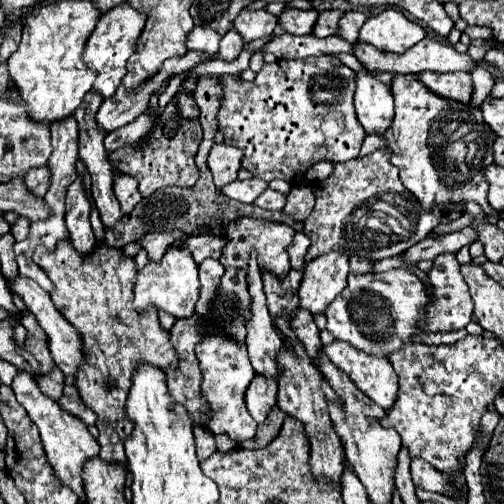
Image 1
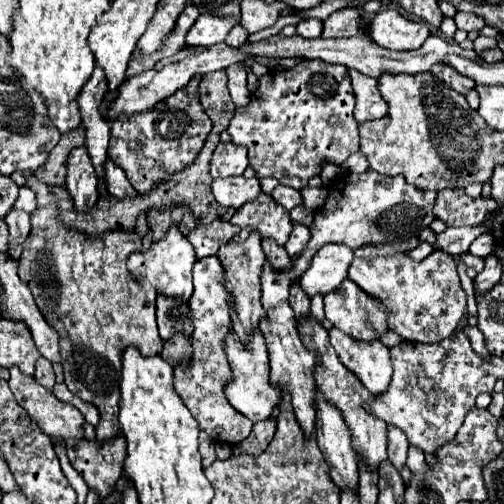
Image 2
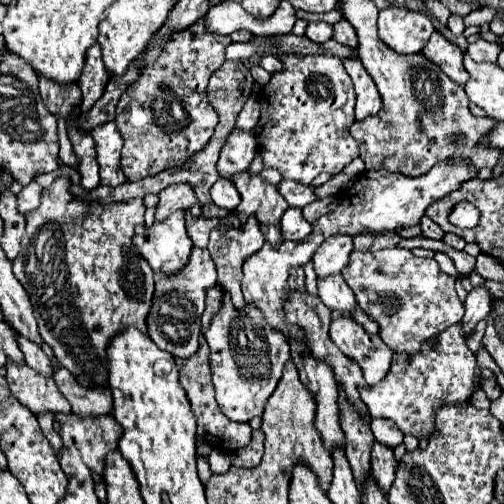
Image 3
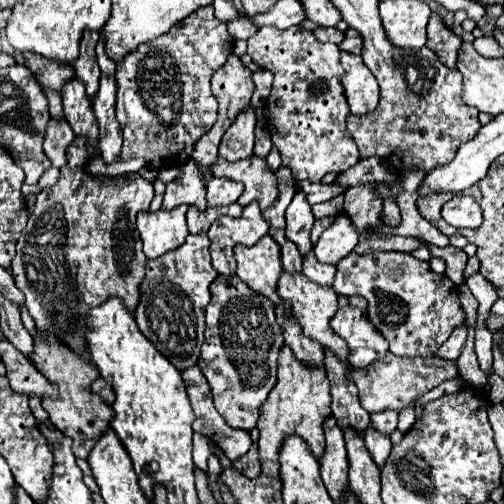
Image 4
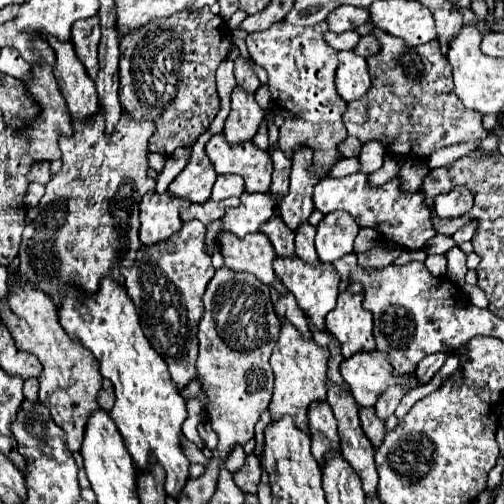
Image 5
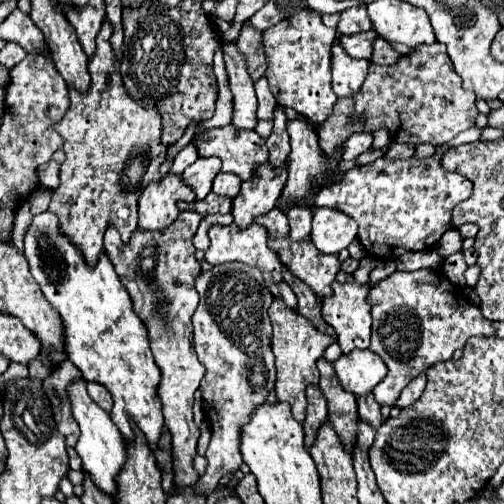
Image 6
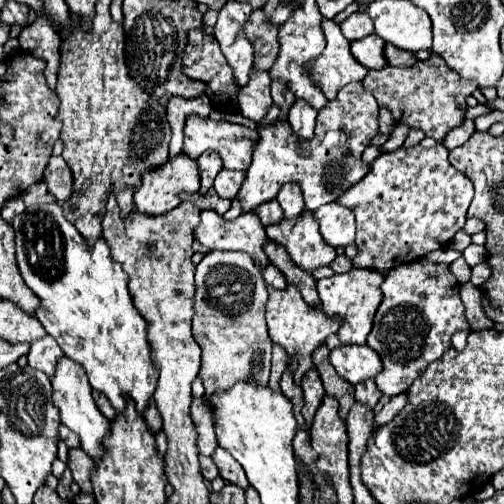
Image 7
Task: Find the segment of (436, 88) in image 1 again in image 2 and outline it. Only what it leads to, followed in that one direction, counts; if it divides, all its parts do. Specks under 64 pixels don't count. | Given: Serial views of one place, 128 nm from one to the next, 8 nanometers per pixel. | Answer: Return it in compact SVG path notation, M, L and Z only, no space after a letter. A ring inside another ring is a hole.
M438 64L438 66L434 66L430 72L432 72L436 78L444 80L444 84L448 84L448 88L460 92L462 96L466 96L468 90L476 86L474 80L470 80L470 78L466 78L466 76L462 76L462 74L458 74L456 70L452 70L452 68L448 68L448 66L440 66L440 64Z

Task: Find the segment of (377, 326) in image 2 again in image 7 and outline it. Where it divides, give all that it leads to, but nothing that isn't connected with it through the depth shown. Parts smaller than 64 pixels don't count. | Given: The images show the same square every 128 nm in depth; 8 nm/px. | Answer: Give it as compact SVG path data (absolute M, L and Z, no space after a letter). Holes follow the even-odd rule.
M296 182L284 184L284 188L280 190L276 200L280 202L280 206L282 206L288 220L300 218L304 214L304 210L306 210L304 200L302 200L302 190L300 190L300 186Z

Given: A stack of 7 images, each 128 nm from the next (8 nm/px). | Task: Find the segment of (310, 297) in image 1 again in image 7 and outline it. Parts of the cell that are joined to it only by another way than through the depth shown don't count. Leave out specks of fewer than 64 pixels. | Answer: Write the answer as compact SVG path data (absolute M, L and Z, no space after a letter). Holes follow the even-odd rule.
M332 202L314 210L312 216L320 224L320 234L330 246L338 248L354 242L354 232L356 232L354 212L350 212L348 208Z

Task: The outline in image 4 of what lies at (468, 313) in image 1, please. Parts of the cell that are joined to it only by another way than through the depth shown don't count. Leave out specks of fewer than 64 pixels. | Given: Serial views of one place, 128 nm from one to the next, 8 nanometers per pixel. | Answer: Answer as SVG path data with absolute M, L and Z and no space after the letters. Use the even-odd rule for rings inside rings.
M350 252L344 260L336 264L338 274L334 280L334 290L338 294L360 294L368 302L368 316L374 328L388 340L390 352L406 358L432 358L438 348L448 340L450 332L464 322L464 310L456 292L454 282L446 274L436 274L430 270L428 262L422 262L406 252L372 252L356 254Z

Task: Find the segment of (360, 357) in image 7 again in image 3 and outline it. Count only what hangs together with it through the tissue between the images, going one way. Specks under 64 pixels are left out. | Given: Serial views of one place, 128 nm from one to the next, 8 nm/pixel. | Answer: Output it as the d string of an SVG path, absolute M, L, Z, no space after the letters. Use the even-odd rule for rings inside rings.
M462 322L450 326L436 338L436 346L424 344L418 354L396 352L388 376L376 386L360 388L360 398L372 418L390 418L404 434L430 438L436 432L436 412L446 404L466 404L482 388L476 380L476 358L462 334Z

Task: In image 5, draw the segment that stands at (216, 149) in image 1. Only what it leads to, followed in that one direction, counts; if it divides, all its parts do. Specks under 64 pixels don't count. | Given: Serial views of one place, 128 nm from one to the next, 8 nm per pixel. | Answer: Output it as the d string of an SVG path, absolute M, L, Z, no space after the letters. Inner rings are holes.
M236 88L232 92L232 110L224 126L224 138L228 144L250 142L264 118L262 108L256 104L254 94Z

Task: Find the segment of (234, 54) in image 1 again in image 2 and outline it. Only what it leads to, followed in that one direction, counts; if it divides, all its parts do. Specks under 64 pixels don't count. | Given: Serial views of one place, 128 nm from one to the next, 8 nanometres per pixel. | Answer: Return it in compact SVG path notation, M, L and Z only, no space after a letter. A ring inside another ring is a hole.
M236 24L236 28L232 28L232 32L226 36L226 44L230 48L240 48L246 42L246 38L248 38L248 32L240 24Z

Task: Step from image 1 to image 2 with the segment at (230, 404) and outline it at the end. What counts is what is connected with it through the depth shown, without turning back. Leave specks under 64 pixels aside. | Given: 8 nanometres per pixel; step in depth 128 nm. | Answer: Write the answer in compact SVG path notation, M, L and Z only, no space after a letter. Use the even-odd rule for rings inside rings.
M218 256L200 258L194 264L194 294L190 298L190 316L192 316L192 366L174 370L174 390L188 406L192 416L198 420L200 430L204 430L214 442L238 444L252 432L254 422L244 414L236 412L226 396L224 384L232 378L232 370L228 370L228 358L224 352L224 338L232 332L232 296L224 288L224 268Z

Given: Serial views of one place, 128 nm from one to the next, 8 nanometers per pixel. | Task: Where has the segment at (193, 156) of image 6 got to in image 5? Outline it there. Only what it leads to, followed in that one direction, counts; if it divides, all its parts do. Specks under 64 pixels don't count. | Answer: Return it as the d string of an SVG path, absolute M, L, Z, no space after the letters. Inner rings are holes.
M178 148L178 150L176 150L176 156L170 156L170 158L168 158L162 174L160 174L158 180L156 180L156 192L158 192L158 194L162 194L162 192L168 188L168 184L182 172L182 168L184 168L186 162L188 162L188 158L190 158L190 148L188 148L188 150Z

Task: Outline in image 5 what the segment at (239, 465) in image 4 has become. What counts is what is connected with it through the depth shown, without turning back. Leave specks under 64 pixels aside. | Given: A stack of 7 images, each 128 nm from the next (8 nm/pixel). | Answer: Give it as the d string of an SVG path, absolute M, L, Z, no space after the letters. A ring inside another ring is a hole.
M248 454L244 466L240 468L240 472L234 474L234 482L238 484L238 488L242 492L254 492L258 488L260 482L260 462L256 458L256 454Z

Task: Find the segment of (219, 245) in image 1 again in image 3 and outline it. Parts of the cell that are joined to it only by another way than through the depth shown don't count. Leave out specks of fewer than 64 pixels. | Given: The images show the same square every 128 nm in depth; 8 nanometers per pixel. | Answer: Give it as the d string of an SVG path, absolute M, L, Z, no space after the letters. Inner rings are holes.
M196 218L196 220L190 220L186 230L188 230L188 236L192 238L194 246L196 248L208 248L208 236L212 232L212 228L220 226L220 220L218 218Z

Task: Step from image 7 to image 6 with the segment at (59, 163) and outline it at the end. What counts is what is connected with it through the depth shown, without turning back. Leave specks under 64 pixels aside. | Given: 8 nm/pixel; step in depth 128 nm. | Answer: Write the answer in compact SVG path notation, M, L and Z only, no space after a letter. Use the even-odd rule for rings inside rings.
M48 162L48 164L40 166L38 178L40 178L40 184L44 184L48 188L56 188L58 186L58 164L56 162Z

